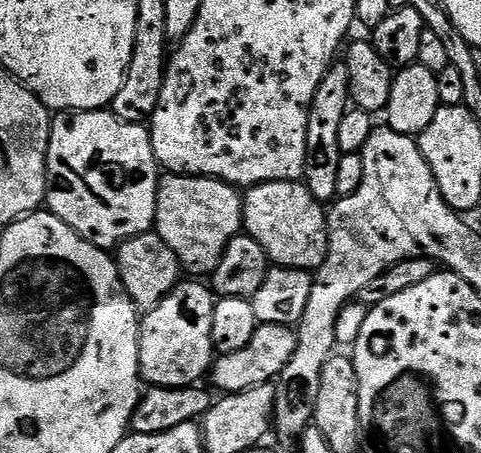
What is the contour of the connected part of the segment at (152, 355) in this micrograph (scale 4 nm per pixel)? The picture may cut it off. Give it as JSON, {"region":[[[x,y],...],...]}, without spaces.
{"region":[[[181,281],[176,284],[176,288],[171,291],[166,297],[162,297],[162,301],[157,307],[152,308],[141,318],[140,321],[140,377],[145,384],[154,387],[190,387],[201,382],[200,379],[209,374],[210,368],[214,362],[214,352],[212,350],[212,326],[214,325],[214,309],[216,308],[216,299],[214,298],[214,292],[211,286],[202,284],[200,281],[192,281],[196,283],[187,283],[187,281]]]}

